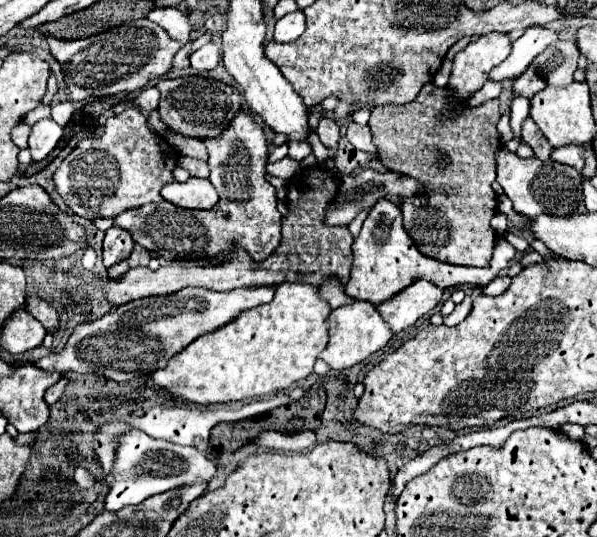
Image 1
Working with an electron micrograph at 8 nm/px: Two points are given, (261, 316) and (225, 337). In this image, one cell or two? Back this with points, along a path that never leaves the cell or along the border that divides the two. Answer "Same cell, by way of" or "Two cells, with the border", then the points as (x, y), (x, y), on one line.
Same cell, by way of (245, 335)

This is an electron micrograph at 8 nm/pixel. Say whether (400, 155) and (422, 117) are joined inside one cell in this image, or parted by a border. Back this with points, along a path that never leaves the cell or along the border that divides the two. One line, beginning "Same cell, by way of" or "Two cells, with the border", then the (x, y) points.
Same cell, by way of (403, 134)

